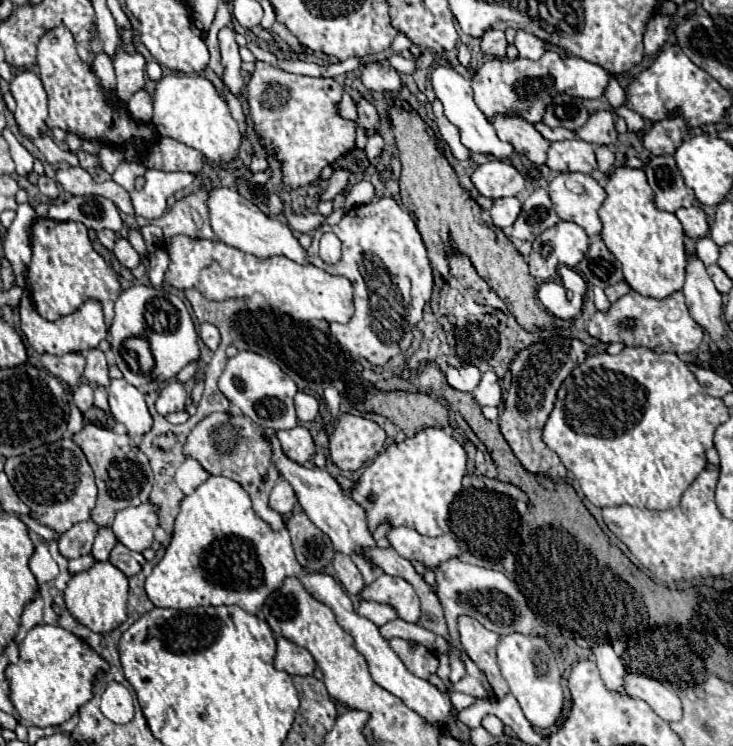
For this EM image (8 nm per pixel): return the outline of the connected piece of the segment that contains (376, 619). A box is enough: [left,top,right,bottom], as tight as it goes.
[357,600,397,626]

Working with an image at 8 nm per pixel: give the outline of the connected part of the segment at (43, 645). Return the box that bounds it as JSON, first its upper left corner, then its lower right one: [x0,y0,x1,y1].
[5,624,107,726]

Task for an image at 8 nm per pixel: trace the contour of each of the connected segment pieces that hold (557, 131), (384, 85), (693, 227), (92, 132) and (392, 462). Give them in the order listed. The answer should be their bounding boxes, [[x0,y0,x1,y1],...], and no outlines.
[[535,122,573,142],[361,64,403,92],[675,206,709,238],[37,28,153,150],[347,428,467,536]]

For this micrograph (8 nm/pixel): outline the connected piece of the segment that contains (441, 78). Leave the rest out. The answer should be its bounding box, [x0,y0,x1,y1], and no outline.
[431,66,515,160]

